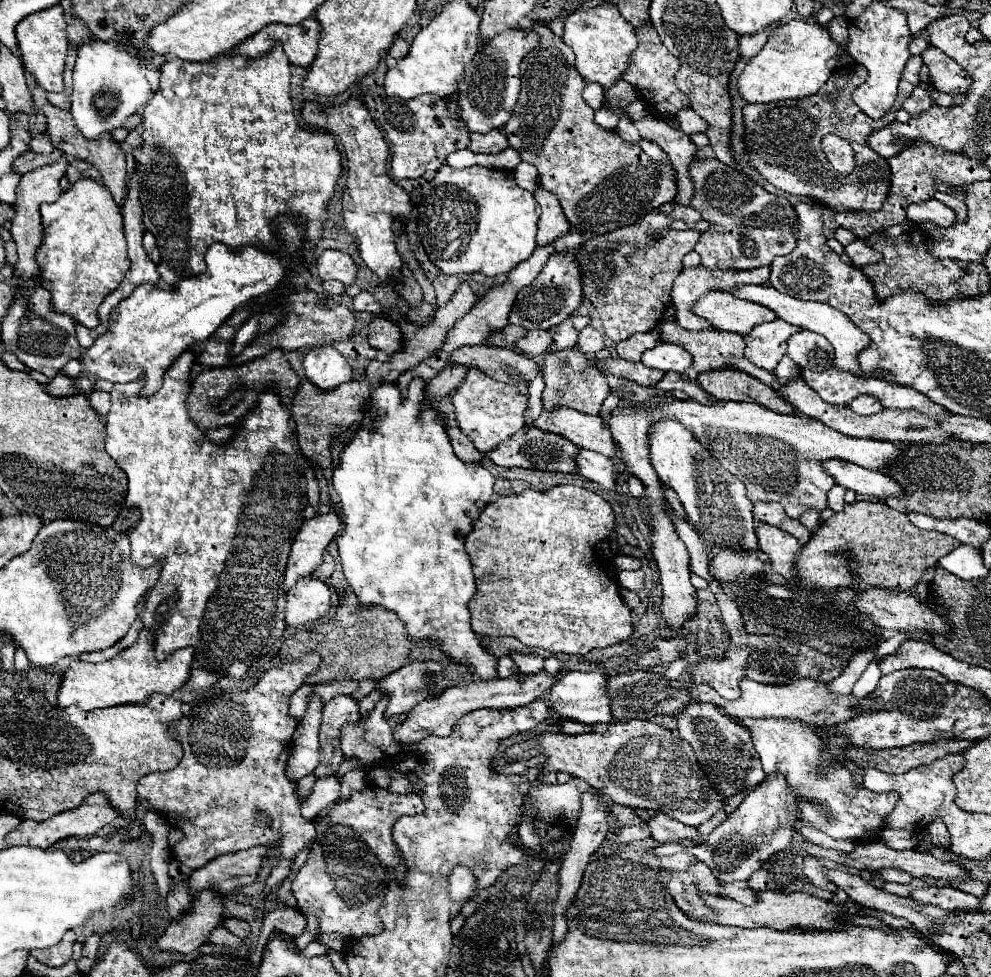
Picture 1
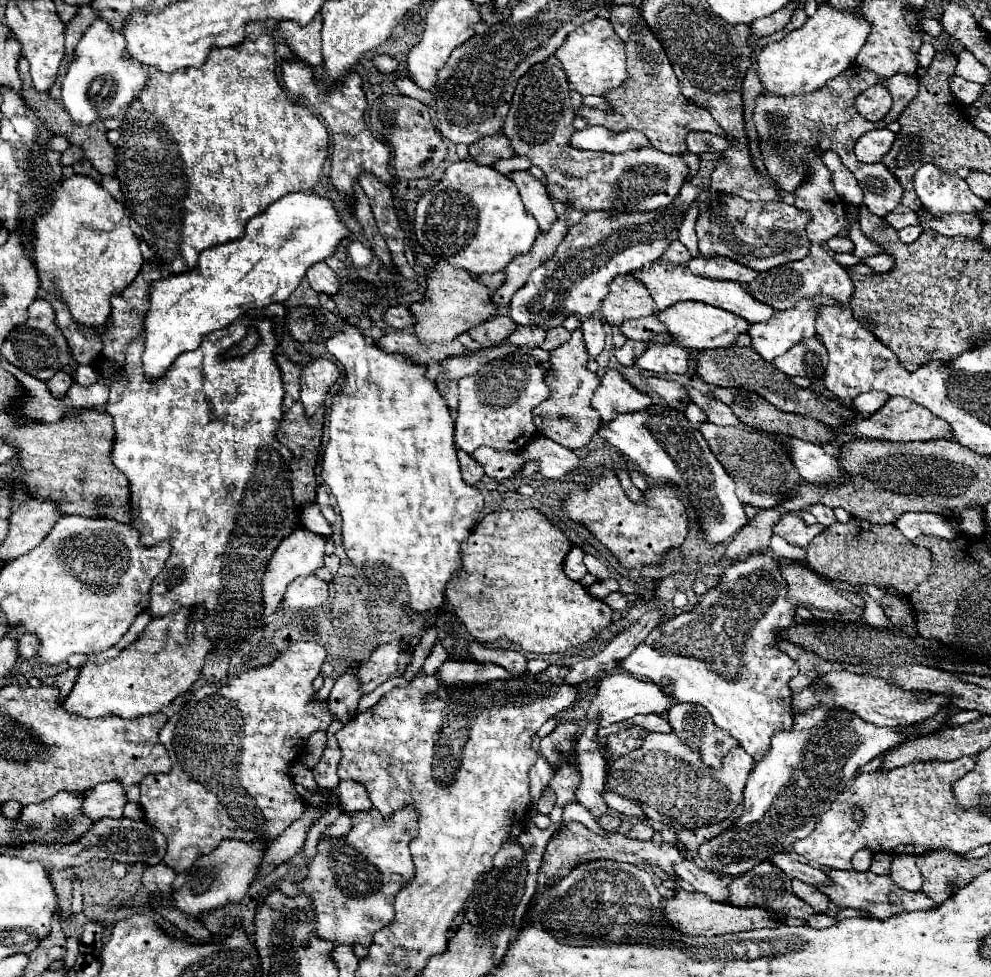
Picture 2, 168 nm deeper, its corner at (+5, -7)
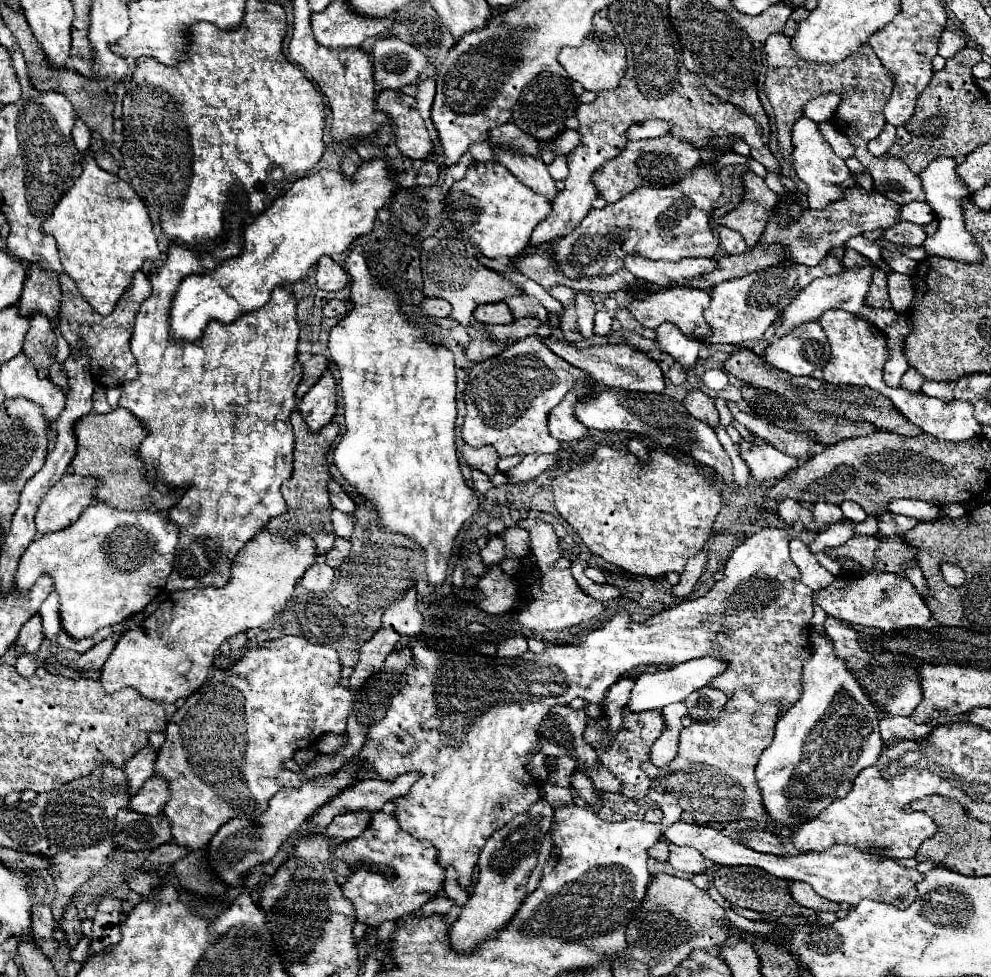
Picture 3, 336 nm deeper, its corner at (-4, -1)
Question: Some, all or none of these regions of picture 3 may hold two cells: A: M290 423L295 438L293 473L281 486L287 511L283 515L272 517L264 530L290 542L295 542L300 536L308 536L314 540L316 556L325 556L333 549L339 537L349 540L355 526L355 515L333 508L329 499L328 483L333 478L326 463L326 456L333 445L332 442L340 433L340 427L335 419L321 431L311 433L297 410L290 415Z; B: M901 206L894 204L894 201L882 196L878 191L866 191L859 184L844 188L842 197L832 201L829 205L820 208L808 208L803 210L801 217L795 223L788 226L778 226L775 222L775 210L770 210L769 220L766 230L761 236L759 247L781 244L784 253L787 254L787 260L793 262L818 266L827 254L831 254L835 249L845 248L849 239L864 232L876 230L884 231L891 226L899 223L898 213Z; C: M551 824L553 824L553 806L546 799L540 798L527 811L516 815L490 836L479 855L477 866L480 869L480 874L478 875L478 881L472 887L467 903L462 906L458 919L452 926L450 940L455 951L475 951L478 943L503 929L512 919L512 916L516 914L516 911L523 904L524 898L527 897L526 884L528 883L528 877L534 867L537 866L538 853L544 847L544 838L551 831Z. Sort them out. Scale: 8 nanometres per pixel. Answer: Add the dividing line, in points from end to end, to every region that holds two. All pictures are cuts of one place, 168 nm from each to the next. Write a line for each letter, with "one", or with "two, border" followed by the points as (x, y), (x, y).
A: two, border (333, 508), (330, 517), (332, 530), (337, 538)
B: one
C: one

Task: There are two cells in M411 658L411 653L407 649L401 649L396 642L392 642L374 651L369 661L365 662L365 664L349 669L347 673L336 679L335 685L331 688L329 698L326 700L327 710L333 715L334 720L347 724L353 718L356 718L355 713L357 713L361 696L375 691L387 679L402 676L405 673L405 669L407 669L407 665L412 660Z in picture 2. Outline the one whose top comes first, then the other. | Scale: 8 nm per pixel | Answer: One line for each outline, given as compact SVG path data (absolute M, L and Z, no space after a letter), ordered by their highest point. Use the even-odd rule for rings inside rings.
M396 642L379 647L368 662L356 666L356 679L361 684L362 695L375 691L387 679L402 676L411 658L411 653L401 649Z
M356 667L335 680L329 698L326 700L327 710L334 720L347 724L356 718L359 700L362 696L361 684L356 679Z

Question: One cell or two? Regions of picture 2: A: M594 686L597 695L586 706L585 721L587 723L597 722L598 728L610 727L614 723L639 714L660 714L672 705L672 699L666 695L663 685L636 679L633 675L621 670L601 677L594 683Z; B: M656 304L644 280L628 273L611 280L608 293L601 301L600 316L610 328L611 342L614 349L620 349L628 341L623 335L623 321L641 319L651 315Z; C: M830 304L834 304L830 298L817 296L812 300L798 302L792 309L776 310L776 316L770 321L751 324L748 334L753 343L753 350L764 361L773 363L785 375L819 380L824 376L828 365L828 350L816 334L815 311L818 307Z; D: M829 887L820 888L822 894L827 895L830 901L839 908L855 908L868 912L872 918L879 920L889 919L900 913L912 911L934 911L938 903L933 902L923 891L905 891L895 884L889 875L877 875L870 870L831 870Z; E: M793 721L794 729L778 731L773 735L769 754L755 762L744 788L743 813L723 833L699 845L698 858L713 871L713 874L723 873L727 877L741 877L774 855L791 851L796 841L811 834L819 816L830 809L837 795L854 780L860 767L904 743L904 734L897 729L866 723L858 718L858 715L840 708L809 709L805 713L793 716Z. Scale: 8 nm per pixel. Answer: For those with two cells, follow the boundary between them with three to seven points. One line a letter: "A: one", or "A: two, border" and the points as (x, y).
A: one
B: one
C: two, border (816, 335), (809, 336), (793, 344), (773, 362)
D: one
E: one

